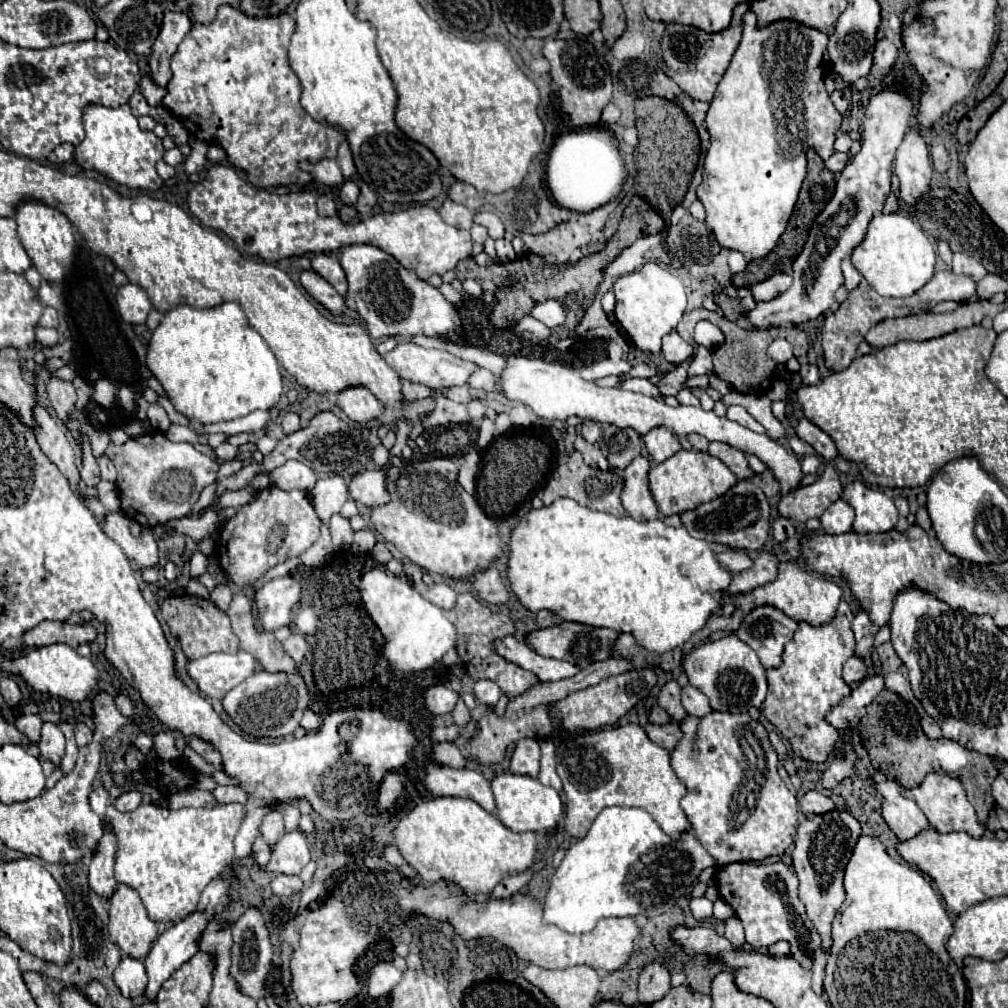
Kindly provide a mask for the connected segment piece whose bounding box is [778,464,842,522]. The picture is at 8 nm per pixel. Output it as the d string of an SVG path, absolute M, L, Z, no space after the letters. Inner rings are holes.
M832 464L826 466L822 478L810 486L802 486L786 496L782 496L778 512L794 522L806 522L810 518L820 518L822 512L840 498L842 484Z

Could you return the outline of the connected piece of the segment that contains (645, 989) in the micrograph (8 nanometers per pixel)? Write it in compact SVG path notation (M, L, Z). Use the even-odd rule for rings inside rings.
M660 960L648 964L638 980L638 1000L640 1004L654 1004L662 1000L670 990L670 972L662 966Z

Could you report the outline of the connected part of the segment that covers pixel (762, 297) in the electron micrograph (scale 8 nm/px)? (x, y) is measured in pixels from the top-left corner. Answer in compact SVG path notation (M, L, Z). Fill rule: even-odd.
M776 272L774 276L766 278L764 282L758 282L754 284L750 290L752 290L752 296L756 302L768 302L776 296L780 296L784 290L788 290L792 284L792 278L784 272Z

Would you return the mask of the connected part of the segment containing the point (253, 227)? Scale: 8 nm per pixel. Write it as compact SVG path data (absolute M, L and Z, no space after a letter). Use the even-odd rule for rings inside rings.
M214 164L208 170L206 178L190 190L188 206L190 206L190 212L202 222L202 226L224 232L226 236L230 236L236 242L236 246L240 250L244 250L252 256L260 256L264 262L278 262L282 258L304 256L308 252L314 252L314 254L334 252L334 250L348 246L348 244L372 244L372 246L378 246L384 252L392 254L404 268L414 270L418 274L418 278L428 280L432 274L442 276L444 272L452 270L460 260L468 258L472 252L470 232L446 224L440 218L438 210L434 210L434 208L416 206L416 208L408 208L408 210L398 212L374 214L372 218L356 222L356 224L344 224L338 216L332 216L332 218L318 216L316 198L309 191L290 192L290 194L280 196L280 194L272 194L265 189L254 188L230 164Z

